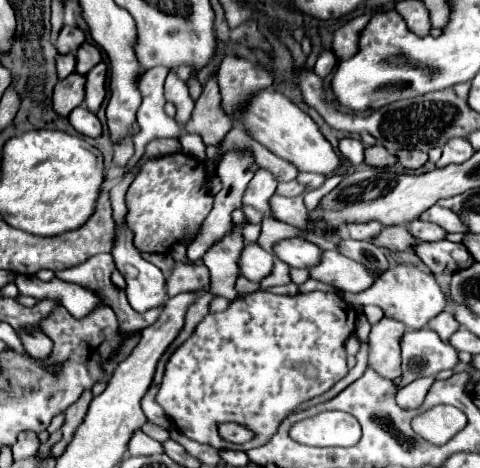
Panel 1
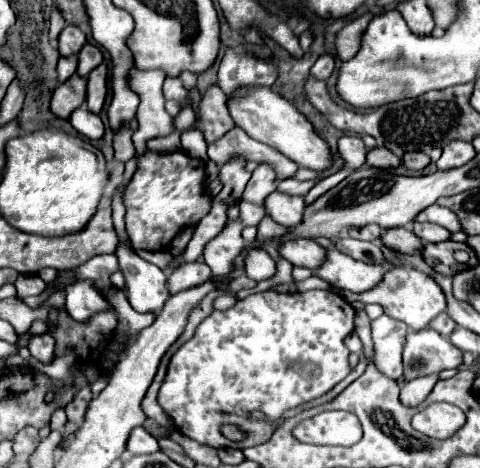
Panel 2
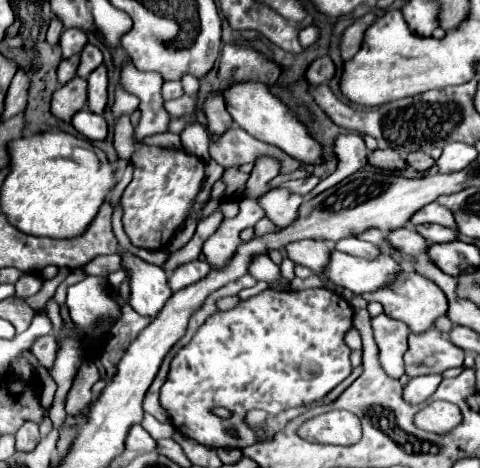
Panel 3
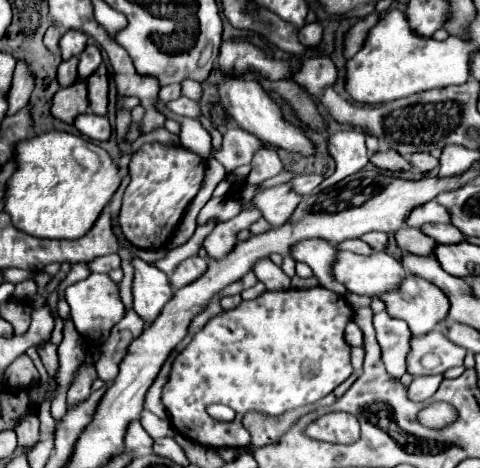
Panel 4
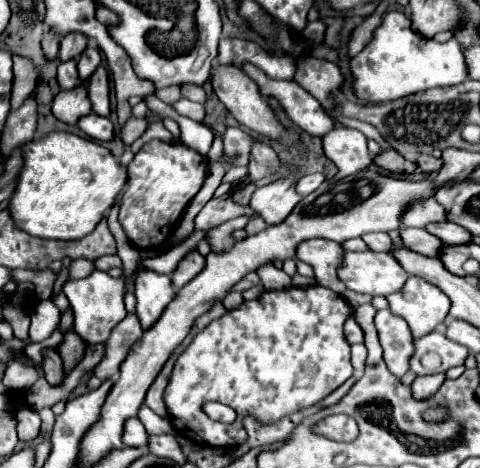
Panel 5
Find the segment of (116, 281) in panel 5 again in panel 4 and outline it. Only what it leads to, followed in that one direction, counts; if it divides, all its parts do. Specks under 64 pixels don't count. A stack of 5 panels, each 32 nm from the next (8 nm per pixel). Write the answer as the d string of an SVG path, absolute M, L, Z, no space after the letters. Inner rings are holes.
M92 272L86 280L80 280L72 286L68 286L66 296L68 296L68 304L70 304L70 316L72 316L72 322L78 330L78 334L92 344L102 344L108 338L108 332L112 330L112 326L118 324L126 312L126 308L120 300L120 284L110 280L108 274Z

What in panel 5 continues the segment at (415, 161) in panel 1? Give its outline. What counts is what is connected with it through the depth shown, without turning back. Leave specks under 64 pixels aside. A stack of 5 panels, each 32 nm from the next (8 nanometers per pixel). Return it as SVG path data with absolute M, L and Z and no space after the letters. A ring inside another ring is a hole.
M424 154L424 156L420 156L416 162L418 162L420 170L422 170L422 172L428 172L428 174L430 174L430 172L438 172L438 170L442 168L442 164L444 164L444 162L442 162L442 158L426 156L426 154Z

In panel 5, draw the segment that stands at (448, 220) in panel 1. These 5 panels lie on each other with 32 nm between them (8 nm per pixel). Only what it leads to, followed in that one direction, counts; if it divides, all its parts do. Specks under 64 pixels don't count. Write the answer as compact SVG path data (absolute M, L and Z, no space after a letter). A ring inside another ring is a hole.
M420 200L420 202L412 202L404 212L402 212L402 224L404 226L414 226L414 228L424 228L426 224L432 222L442 222L446 220L444 216L444 208L434 200Z

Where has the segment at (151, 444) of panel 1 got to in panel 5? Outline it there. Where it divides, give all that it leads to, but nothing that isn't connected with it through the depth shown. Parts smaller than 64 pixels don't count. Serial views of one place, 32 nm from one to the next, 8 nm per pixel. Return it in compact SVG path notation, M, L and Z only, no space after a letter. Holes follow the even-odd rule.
M130 418L128 422L124 422L122 442L132 448L148 448L148 434L138 418Z

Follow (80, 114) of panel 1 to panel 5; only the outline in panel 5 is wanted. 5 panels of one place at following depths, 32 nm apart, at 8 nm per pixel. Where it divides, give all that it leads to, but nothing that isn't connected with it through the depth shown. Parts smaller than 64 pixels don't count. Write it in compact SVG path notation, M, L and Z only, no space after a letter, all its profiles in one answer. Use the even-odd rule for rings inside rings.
M98 114L80 118L78 128L86 136L90 136L94 140L100 140L100 142L106 142L106 140L114 138L114 124L110 122L110 118L104 118L104 116L98 116Z

